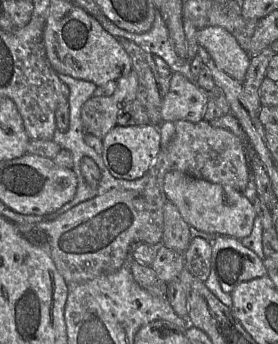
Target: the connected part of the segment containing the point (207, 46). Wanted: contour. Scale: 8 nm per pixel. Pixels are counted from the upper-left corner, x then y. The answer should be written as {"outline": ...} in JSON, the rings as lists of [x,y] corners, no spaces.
{"outline":[[[221,27],[198,29],[197,40],[219,70],[243,83],[251,57],[228,31]]]}

